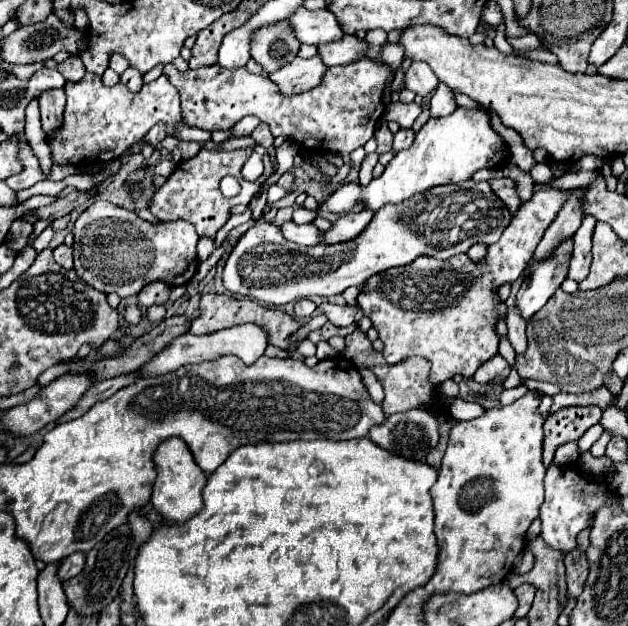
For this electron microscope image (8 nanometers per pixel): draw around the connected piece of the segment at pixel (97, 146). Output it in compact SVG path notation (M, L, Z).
M86 73L78 83L66 81L64 91L66 107L62 127L46 137L46 143L52 149L52 159L64 167L110 163L140 141L158 121L164 121L168 129L180 121L180 97L166 75L160 75L156 81L146 83L138 93L132 93L122 83L106 87L98 75Z

